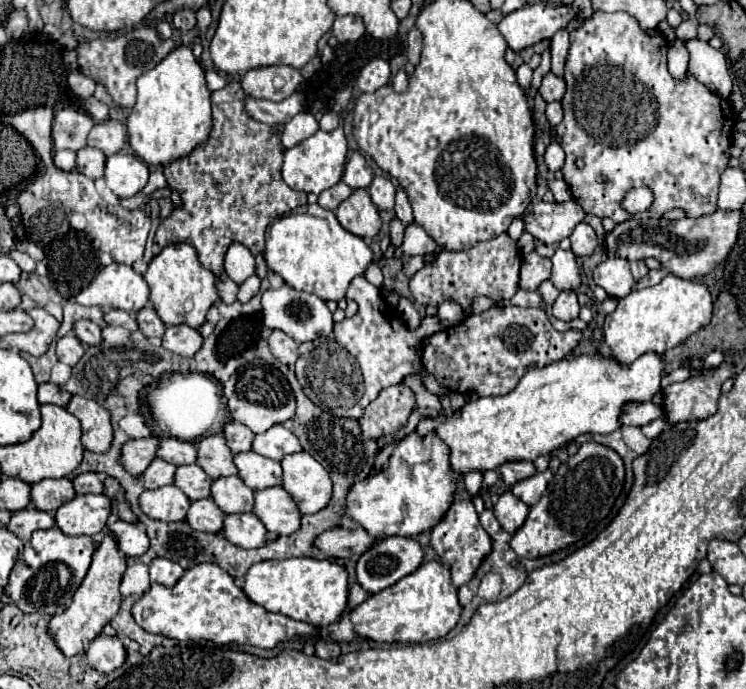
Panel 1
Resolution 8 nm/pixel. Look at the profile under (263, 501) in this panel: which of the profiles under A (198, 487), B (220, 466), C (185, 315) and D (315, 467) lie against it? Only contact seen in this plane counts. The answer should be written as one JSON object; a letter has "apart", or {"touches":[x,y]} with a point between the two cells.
{"A":"apart","B":"apart","C":"apart","D":{"touches":[292,498]}}

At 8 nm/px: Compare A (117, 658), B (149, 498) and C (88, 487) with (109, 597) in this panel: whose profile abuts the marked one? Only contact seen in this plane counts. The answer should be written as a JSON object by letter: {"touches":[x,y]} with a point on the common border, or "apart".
{"A":{"touches":[90,641]},"B":"apart","C":"apart"}

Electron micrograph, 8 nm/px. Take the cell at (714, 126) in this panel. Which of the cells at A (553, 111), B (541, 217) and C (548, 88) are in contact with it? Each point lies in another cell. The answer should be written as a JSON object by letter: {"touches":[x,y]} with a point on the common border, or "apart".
{"A":{"touches":[558,123]},"B":{"touches":[580,204]},"C":{"touches":[564,89]}}

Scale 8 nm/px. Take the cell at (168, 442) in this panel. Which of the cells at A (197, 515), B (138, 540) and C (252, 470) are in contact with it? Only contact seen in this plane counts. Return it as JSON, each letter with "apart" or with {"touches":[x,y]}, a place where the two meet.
{"A":"apart","B":"apart","C":"apart"}

